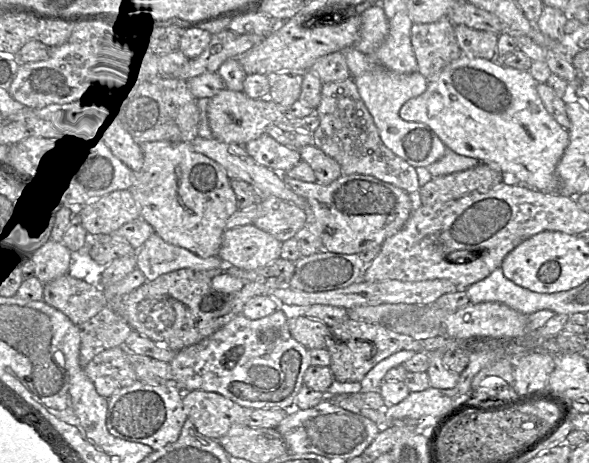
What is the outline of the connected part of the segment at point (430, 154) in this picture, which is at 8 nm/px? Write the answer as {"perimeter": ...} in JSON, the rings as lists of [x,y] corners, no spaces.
{"perimeter":[[[355,46],[341,52],[344,54],[351,78],[373,118],[384,145],[414,168],[427,168],[441,159],[446,152],[446,146],[438,136],[427,125],[404,121],[399,115],[407,101],[426,91],[429,83],[426,78],[418,72],[401,74],[389,71],[380,66],[372,56],[362,54]]]}

